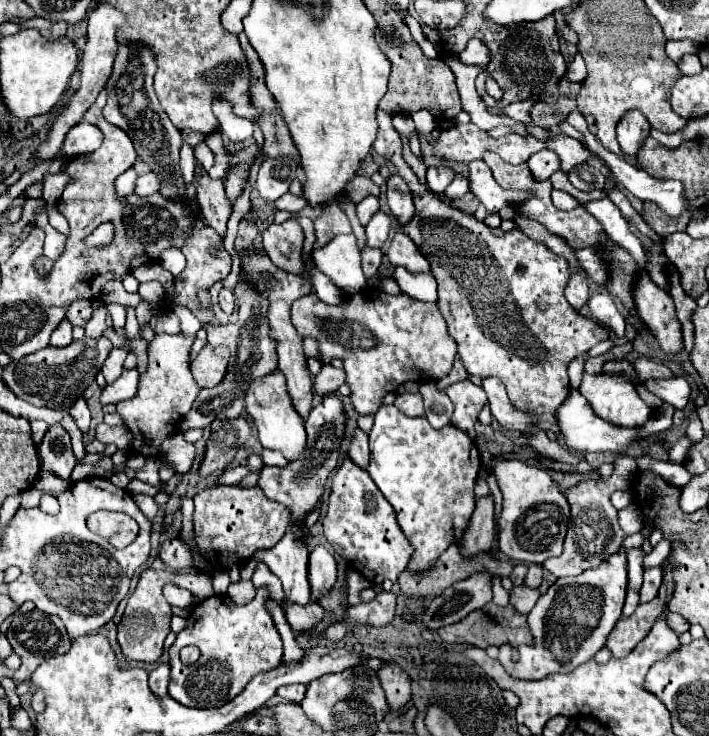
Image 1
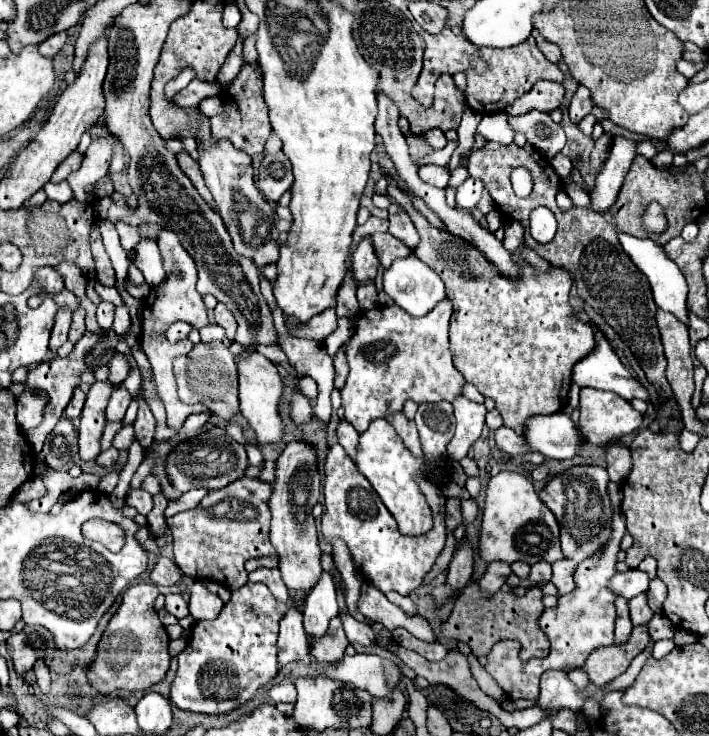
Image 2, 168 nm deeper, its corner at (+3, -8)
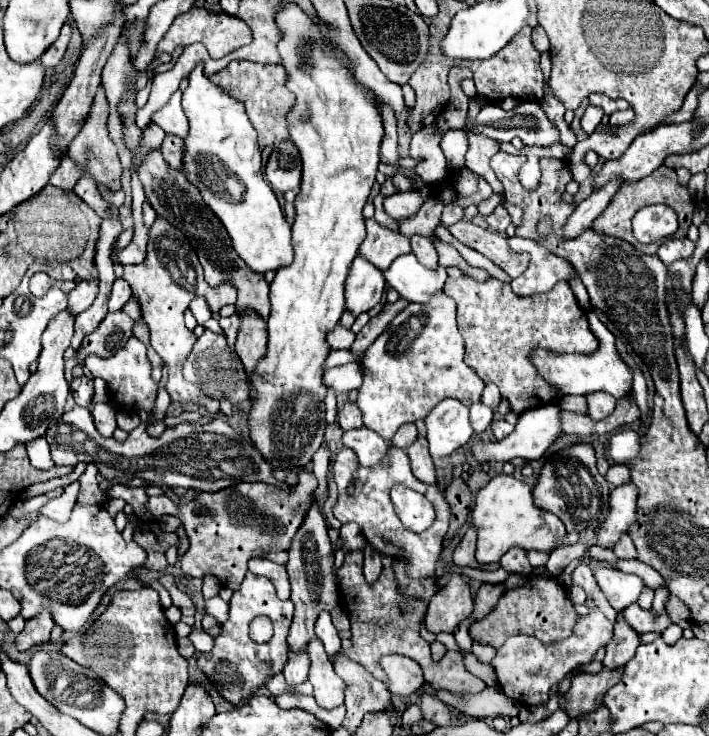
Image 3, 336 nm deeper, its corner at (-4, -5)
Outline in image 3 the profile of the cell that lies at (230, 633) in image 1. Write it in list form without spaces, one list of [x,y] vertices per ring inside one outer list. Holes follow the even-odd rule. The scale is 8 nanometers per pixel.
[[[247,573],[241,587],[233,593],[229,601],[229,619],[221,625],[221,633],[213,639],[215,645],[209,653],[199,653],[197,667],[207,675],[211,685],[227,699],[231,705],[239,705],[241,701],[253,697],[257,689],[265,687],[271,677],[283,671],[283,663],[287,661],[287,633],[293,621],[293,603],[281,601],[275,595],[275,587],[267,577],[257,577]],[[267,615],[273,623],[273,637],[267,643],[257,643],[249,637],[249,623],[259,617]]]

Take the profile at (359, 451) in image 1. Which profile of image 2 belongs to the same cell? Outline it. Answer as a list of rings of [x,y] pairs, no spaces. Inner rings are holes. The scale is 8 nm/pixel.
[[[340,420],[340,422],[338,422],[338,428],[336,428],[336,436],[338,436],[338,442],[344,446],[346,454],[352,458],[352,456],[356,454],[358,436],[360,436],[360,434],[356,432],[356,428],[354,428],[350,422]]]

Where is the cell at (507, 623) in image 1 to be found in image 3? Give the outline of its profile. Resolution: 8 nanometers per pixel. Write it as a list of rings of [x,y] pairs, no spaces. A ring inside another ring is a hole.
[[[527,575],[527,581],[523,587],[505,591],[499,597],[499,603],[493,607],[493,611],[485,619],[471,623],[469,635],[473,637],[473,641],[491,645],[495,649],[499,649],[507,637],[513,637],[519,633],[533,635],[541,643],[551,645],[551,643],[563,641],[571,635],[573,623],[577,617],[579,615],[575,613],[573,603],[569,601],[569,595],[567,595],[567,589],[563,587],[563,583],[555,581],[555,577],[541,579],[535,575]]]

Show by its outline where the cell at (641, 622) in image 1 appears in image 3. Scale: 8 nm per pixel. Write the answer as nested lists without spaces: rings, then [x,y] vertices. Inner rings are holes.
[[[603,667],[599,673],[587,673],[587,671],[577,673],[573,677],[571,689],[567,691],[567,703],[571,701],[571,707],[567,707],[567,715],[575,717],[599,709],[603,703],[603,695],[615,683],[619,683],[621,675],[623,675],[623,667],[621,669]]]

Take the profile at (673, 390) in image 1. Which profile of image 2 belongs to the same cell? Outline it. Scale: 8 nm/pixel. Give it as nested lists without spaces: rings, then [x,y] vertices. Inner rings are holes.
[[[596,326],[592,328],[596,334],[596,346],[588,356],[584,356],[574,366],[572,382],[578,384],[580,388],[588,386],[588,388],[614,392],[622,396],[624,400],[632,400],[632,398],[648,400],[648,390],[630,376],[630,372],[624,368],[620,358],[614,354],[604,334]]]

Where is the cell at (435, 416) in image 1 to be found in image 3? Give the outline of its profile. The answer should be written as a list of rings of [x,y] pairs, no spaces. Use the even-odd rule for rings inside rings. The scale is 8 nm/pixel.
[[[443,399],[441,403],[437,403],[429,415],[425,417],[425,425],[427,425],[427,441],[429,441],[429,453],[433,461],[445,459],[449,457],[453,451],[465,447],[473,435],[473,429],[469,425],[469,409],[455,399]]]

